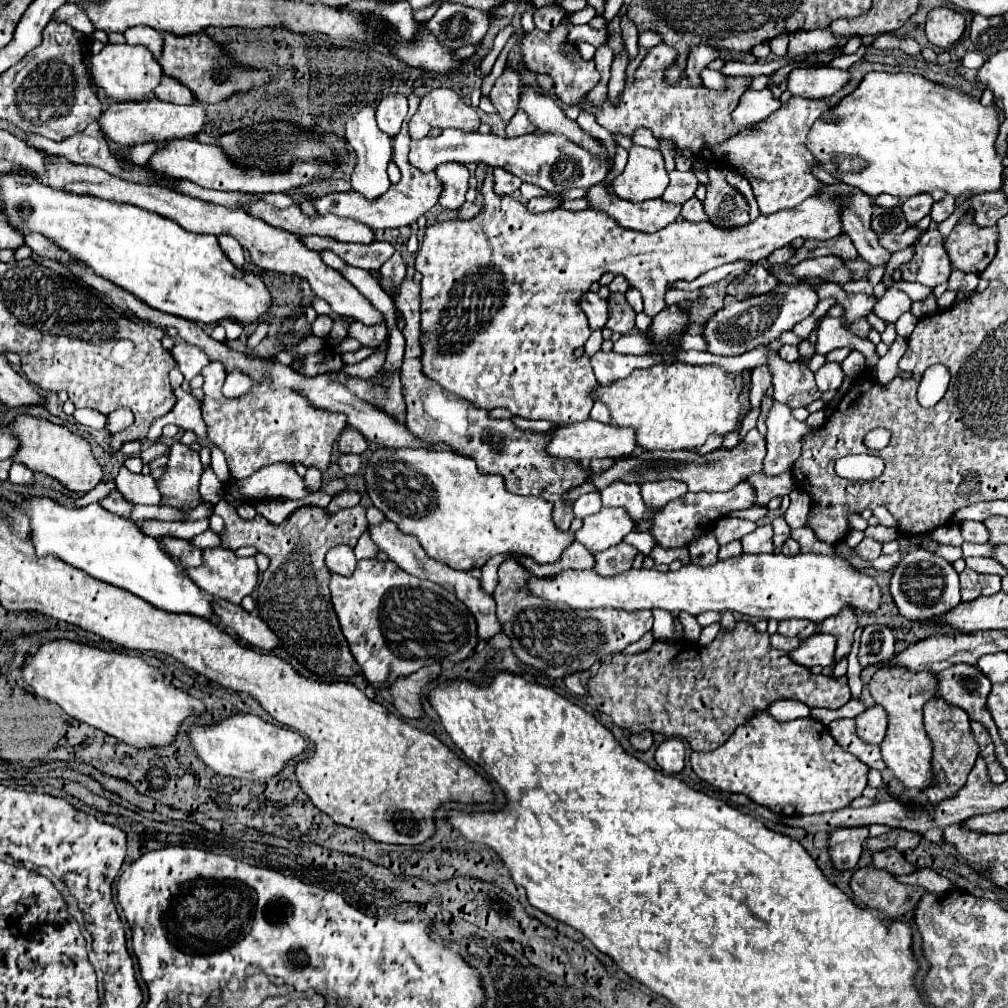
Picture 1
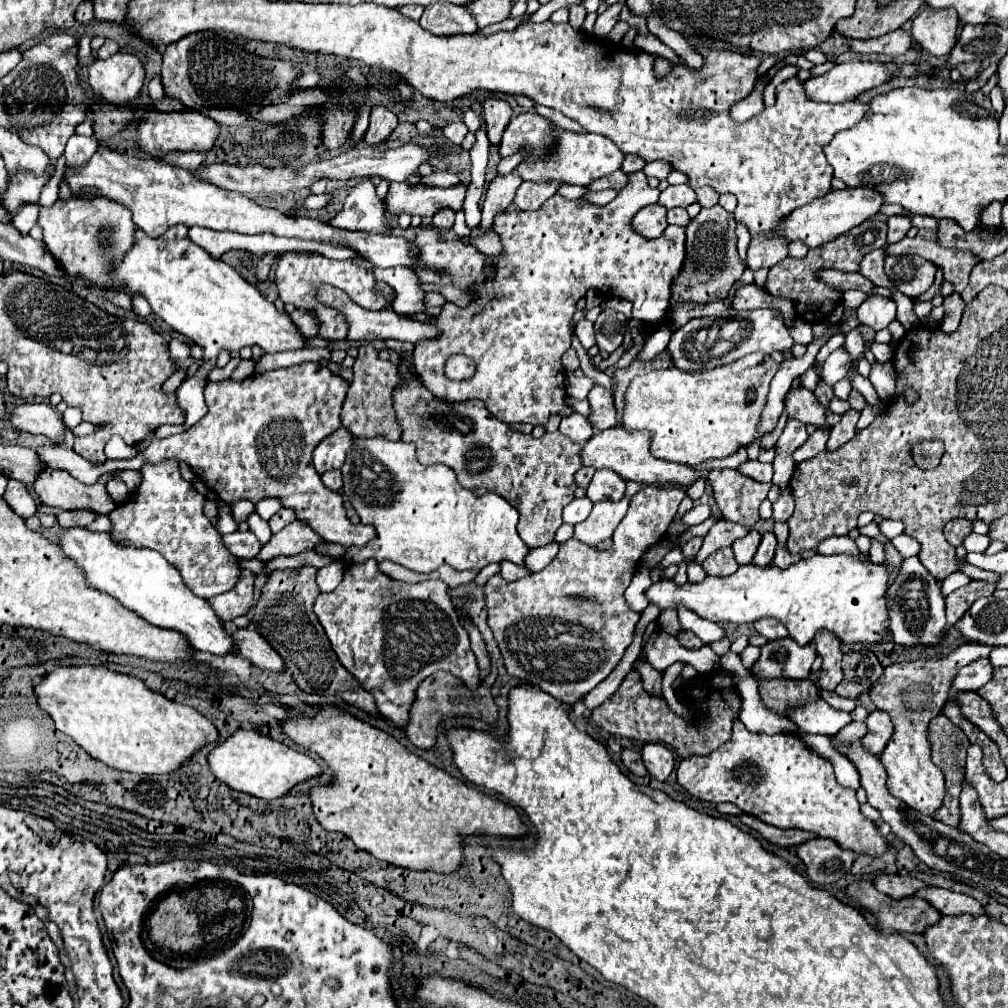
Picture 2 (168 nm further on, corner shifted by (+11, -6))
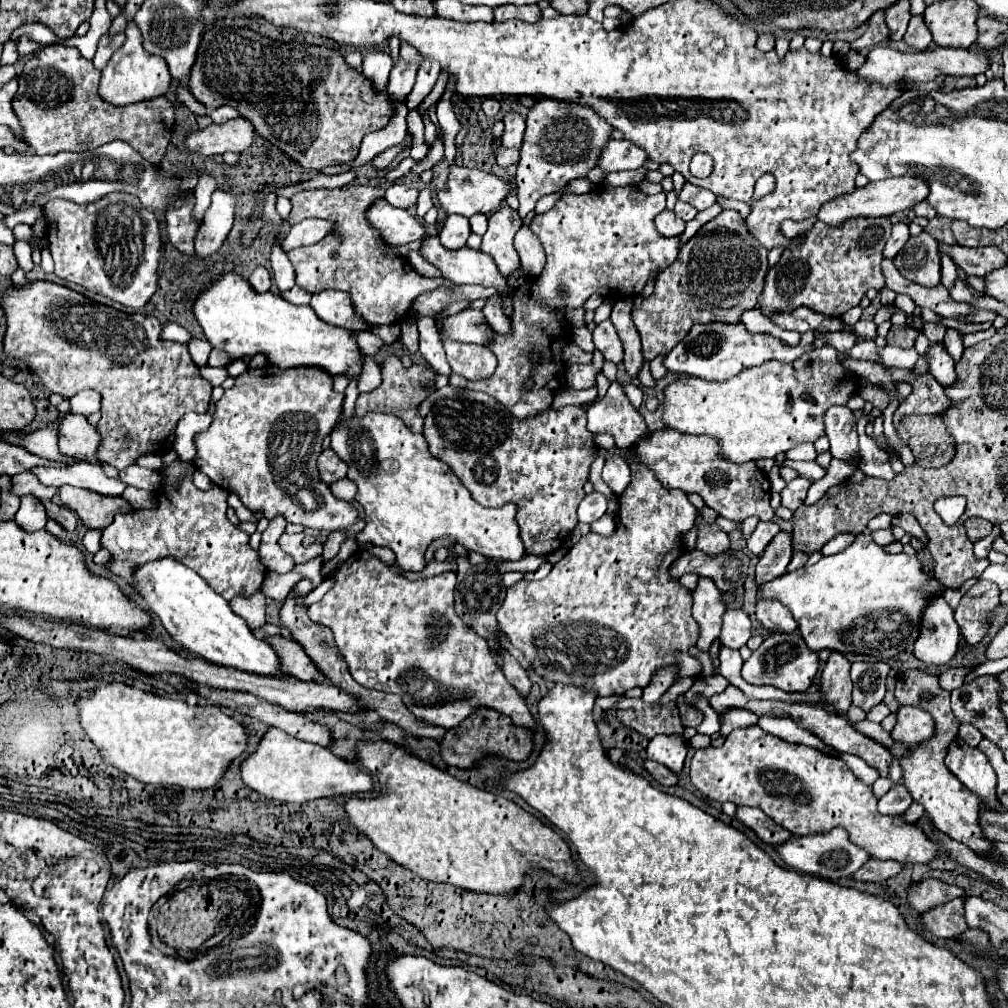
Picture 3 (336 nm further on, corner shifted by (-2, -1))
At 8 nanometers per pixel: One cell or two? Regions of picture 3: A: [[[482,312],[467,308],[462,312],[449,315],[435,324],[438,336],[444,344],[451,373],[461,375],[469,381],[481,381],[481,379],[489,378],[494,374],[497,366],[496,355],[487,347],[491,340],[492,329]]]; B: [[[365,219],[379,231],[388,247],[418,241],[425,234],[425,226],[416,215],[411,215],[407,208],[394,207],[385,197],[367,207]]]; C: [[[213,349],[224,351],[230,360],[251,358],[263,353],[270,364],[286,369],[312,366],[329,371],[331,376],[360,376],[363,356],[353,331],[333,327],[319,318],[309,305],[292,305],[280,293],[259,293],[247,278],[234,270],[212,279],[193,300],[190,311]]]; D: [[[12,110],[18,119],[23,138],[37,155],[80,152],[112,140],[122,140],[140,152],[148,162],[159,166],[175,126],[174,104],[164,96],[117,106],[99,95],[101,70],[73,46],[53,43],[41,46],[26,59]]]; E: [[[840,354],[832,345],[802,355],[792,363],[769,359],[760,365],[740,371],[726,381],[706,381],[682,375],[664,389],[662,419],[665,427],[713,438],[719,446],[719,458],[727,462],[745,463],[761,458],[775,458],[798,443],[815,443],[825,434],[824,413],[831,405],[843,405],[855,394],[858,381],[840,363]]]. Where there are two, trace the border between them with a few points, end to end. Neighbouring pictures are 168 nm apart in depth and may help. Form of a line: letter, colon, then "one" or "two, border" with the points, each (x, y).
A: two, border (443, 342), (446, 339), (451, 339), (460, 342), (484, 344), (486, 346)
B: one
C: one
D: one
E: one

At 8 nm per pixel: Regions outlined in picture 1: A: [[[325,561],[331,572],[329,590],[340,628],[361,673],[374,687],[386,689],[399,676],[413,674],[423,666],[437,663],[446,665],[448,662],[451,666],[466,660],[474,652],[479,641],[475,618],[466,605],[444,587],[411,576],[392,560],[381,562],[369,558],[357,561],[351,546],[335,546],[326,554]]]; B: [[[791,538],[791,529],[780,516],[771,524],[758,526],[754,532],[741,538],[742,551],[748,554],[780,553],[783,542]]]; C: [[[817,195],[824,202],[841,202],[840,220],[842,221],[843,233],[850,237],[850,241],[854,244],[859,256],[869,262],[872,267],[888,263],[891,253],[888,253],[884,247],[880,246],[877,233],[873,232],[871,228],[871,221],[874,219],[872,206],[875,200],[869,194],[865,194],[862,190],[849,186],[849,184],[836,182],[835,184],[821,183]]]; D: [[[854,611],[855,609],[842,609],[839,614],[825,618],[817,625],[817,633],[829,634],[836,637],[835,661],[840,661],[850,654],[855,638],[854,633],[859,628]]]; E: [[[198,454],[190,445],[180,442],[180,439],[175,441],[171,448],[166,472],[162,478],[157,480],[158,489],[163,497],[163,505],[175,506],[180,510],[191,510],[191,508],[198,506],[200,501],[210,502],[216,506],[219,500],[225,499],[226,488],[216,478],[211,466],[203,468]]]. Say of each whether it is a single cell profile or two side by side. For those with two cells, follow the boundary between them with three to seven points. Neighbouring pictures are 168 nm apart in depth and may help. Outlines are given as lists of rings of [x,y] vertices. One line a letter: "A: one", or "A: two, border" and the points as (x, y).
A: two, border (357, 561), (349, 575), (342, 575), (337, 572), (331, 573)
B: two, border (771, 524), (772, 542), (775, 552)
C: one
D: one
E: two, border (203, 468), (198, 480), (198, 493), (201, 500)

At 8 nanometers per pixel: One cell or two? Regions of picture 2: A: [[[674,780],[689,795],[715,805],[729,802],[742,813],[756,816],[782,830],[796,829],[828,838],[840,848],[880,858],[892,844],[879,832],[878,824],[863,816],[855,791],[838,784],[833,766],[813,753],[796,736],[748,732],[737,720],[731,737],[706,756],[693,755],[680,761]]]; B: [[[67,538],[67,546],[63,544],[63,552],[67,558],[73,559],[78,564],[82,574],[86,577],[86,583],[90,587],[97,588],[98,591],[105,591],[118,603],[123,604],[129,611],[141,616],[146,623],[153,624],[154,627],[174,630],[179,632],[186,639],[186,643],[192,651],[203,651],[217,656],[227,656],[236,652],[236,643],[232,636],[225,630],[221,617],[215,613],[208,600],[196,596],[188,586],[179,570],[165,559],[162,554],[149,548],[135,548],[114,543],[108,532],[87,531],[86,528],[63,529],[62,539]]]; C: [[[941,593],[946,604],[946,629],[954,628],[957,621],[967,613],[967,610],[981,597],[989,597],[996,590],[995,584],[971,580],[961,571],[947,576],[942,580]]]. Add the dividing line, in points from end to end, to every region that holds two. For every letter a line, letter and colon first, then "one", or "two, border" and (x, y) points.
A: one
B: one
C: two, border (971, 581), (954, 589), (944, 597)

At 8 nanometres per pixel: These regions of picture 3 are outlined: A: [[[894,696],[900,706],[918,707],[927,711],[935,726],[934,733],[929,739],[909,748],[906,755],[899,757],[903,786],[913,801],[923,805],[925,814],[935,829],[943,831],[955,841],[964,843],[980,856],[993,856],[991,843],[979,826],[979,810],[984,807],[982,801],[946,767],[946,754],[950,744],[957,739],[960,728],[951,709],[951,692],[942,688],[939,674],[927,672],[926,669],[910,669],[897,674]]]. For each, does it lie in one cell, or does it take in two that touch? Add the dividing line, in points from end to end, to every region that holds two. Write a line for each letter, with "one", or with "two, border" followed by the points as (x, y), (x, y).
A: one

